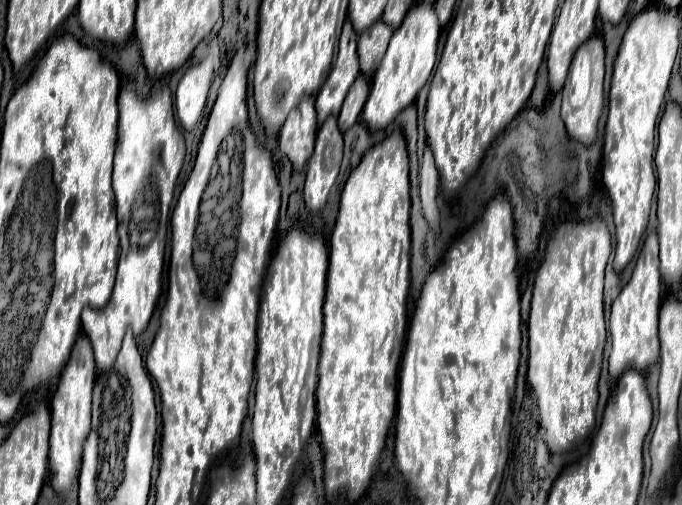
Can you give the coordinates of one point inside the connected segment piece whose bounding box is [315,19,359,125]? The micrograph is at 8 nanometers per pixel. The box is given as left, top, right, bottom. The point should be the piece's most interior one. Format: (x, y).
(346, 68)

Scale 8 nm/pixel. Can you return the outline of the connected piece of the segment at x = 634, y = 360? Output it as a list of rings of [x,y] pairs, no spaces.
[[[651,231],[643,243],[639,253],[635,271],[629,283],[623,287],[619,297],[613,301],[609,331],[611,331],[611,355],[609,355],[609,377],[617,381],[625,369],[635,367],[637,371],[645,371],[649,365],[659,361],[659,307],[661,307],[661,275],[659,275],[659,241],[657,233]]]

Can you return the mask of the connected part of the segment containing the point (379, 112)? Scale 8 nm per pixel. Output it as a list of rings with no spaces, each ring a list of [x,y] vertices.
[[[415,3],[413,9],[409,9],[403,25],[395,29],[389,49],[371,81],[369,99],[365,103],[365,109],[361,113],[361,119],[367,123],[371,131],[385,129],[405,107],[409,107],[421,87],[427,83],[435,59],[437,59],[437,43],[439,43],[439,23],[435,15],[433,3]]]

